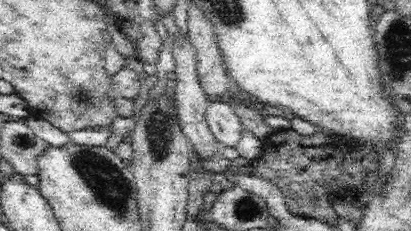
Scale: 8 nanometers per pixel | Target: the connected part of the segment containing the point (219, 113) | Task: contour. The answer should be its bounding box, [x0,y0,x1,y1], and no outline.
[205,99,245,148]

